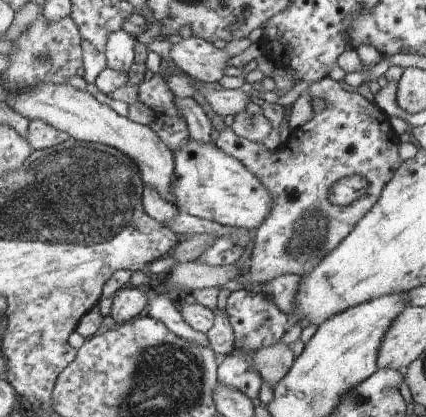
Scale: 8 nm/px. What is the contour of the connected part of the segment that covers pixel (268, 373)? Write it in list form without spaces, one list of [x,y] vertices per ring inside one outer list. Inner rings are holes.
[[[276,343],[262,348],[254,356],[254,366],[262,374],[264,382],[273,388],[290,372],[296,358],[290,344]]]

